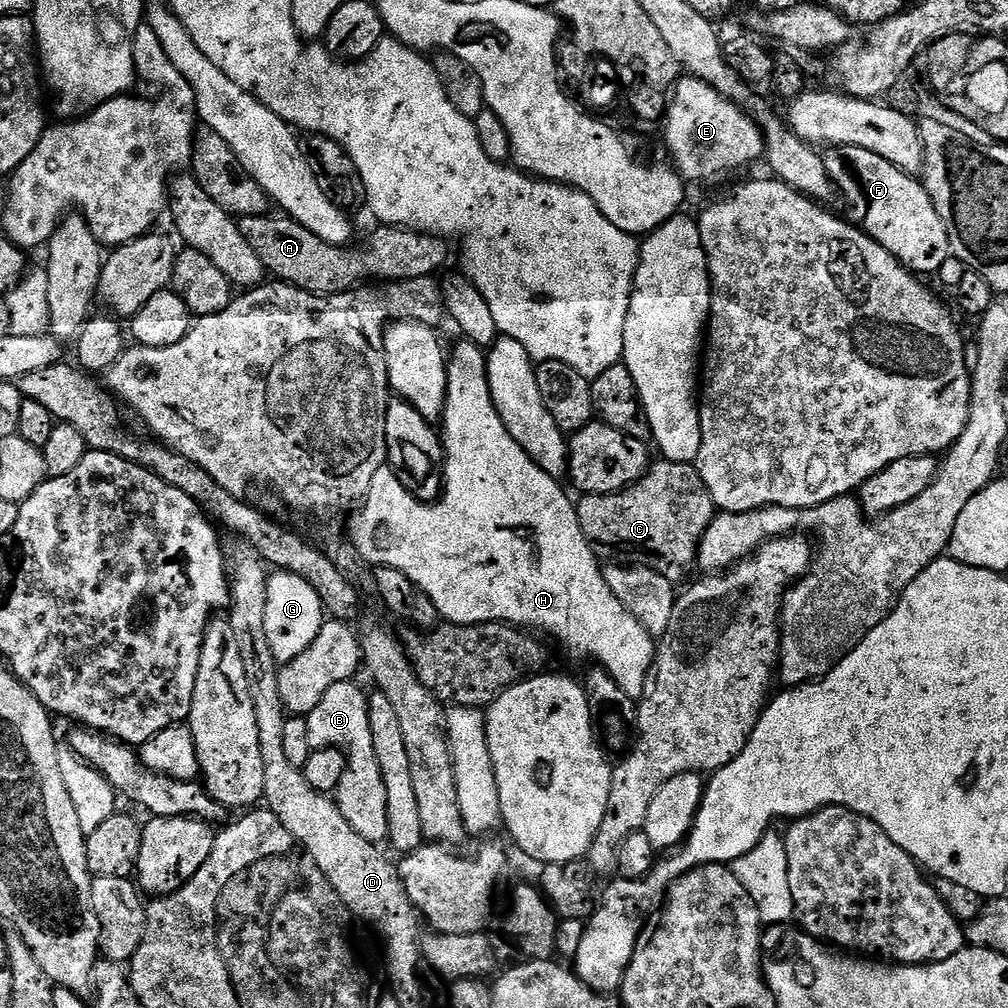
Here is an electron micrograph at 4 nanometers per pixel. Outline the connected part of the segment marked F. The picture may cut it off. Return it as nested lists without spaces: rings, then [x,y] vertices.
[[[832,148],[829,153],[824,156],[824,165],[830,178],[836,184],[837,193],[841,197],[844,195],[844,200],[848,203],[849,210],[852,211],[851,223],[855,224],[874,242],[878,242],[884,247],[909,272],[936,274],[949,258],[952,247],[950,238],[946,234],[946,226],[942,222],[938,210],[934,210],[934,202],[928,191],[924,189],[923,183],[915,175],[898,170],[890,162],[886,162],[886,158],[878,158],[878,154],[870,154],[870,150]]]

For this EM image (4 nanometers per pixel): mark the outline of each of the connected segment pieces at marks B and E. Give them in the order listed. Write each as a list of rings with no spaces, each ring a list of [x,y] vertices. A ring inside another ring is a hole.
[[[352,680],[338,682],[330,686],[330,690],[326,690],[322,702],[314,706],[306,719],[310,726],[310,746],[313,750],[338,748],[348,757],[348,769],[344,771],[343,782],[334,793],[342,818],[346,818],[346,822],[350,822],[350,826],[354,826],[354,830],[358,830],[362,838],[373,842],[387,841],[386,782],[380,780],[378,758],[374,754],[366,692]],[[359,780],[364,784],[356,784]]]
[[[685,75],[674,85],[676,97],[666,108],[663,121],[664,144],[681,180],[692,184],[712,184],[739,168],[748,168],[765,155],[760,127],[739,103],[727,100],[714,86],[696,76]],[[692,183],[692,184],[691,184]]]

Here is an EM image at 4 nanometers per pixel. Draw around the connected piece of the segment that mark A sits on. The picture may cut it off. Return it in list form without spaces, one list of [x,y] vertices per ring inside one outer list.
[[[269,214],[266,216],[245,216],[239,221],[240,233],[258,258],[262,258],[265,273],[272,272],[277,281],[285,284],[293,284],[307,292],[313,292],[315,296],[336,296],[339,292],[351,292],[363,280],[384,280],[383,282],[399,282],[401,280],[413,280],[423,276],[436,276],[439,268],[448,260],[447,239],[431,236],[425,232],[413,232],[410,228],[393,228],[391,226],[377,227],[377,232],[365,242],[364,248],[357,246],[341,246],[322,242],[318,234],[310,234],[306,226],[288,219],[280,214]]]

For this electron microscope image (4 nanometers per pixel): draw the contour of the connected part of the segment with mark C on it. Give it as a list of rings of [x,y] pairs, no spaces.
[[[663,458],[657,461],[657,464],[656,461],[649,463],[642,479],[635,480],[629,488],[623,488],[621,492],[581,495],[581,500],[575,501],[578,526],[589,544],[597,549],[605,548],[616,555],[613,557],[623,558],[633,565],[662,574],[662,578],[679,582],[687,574],[688,567],[695,563],[696,549],[718,509],[710,498],[710,490],[706,490],[695,463],[679,464]]]

